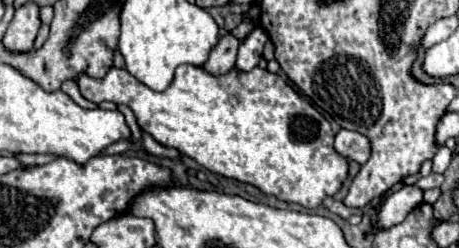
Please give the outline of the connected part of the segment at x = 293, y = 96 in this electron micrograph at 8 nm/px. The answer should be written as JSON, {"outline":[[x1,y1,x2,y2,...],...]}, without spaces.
{"outline":[[181,65,175,71,175,81,161,93,155,93,137,81,129,71,115,67,111,67,103,79,89,79,87,75,81,75,77,85,81,95,93,103,113,101,117,105,127,105,135,113,139,127,153,135,161,145,185,153,217,175,255,185,267,195,303,205,305,209,315,209,325,197,333,197,349,173,349,161,333,149,333,129,329,121,293,87,289,87,283,77,261,67,255,67,249,73,231,69,225,75,213,77,201,67]]}

